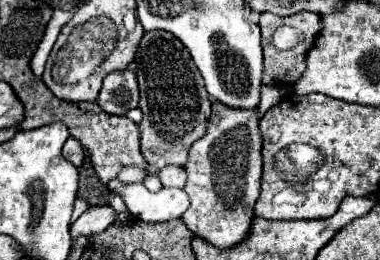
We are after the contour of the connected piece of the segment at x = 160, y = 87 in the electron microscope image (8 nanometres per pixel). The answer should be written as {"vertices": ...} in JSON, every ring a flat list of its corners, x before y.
{"vertices":[[154,29,154,31,146,31,138,51,136,51,136,59,134,59,136,67,134,73,138,77,138,85,140,85,140,109,144,113,144,119,140,123,140,139,142,139,142,155,148,161,148,165,154,171,160,171,166,165,186,165,188,159,188,151,190,145,194,141,198,141,204,133,206,133,206,123,210,119,210,107,212,101,204,89,204,79,200,75,200,71,196,69,188,49,168,31,162,29]]}

